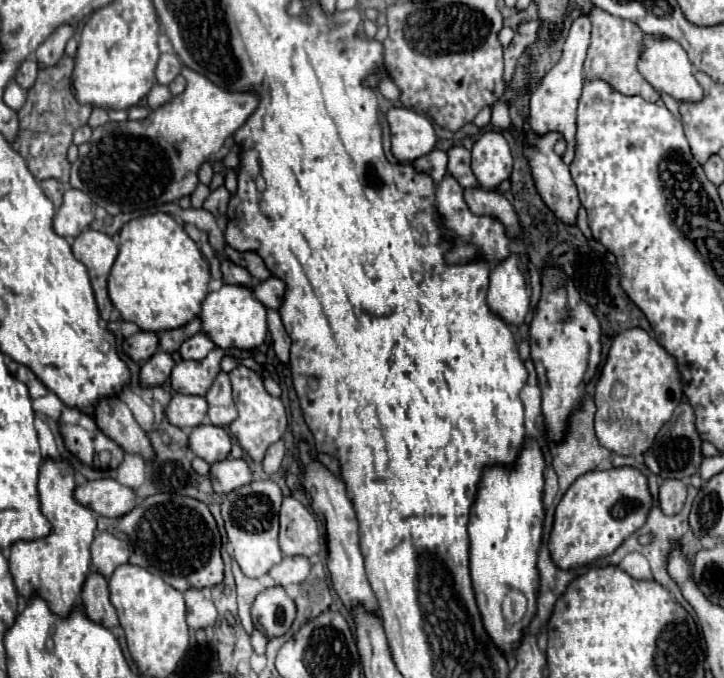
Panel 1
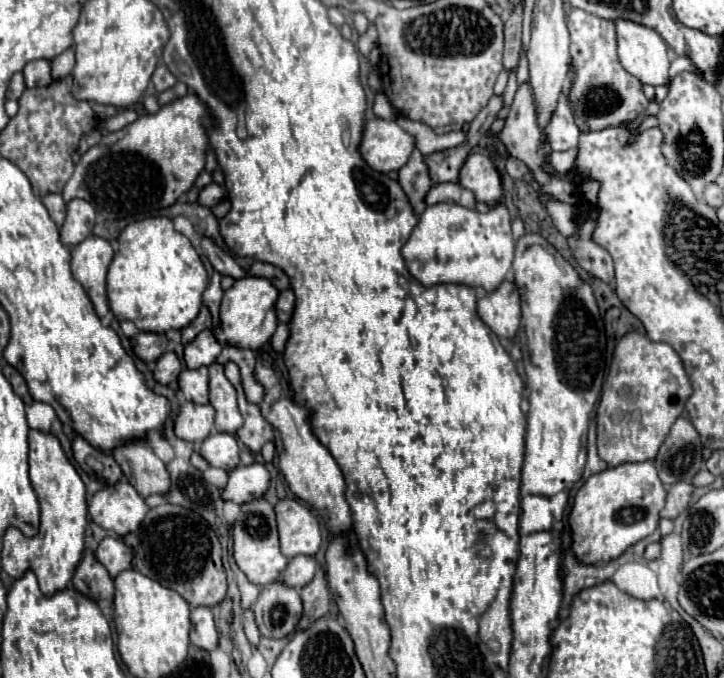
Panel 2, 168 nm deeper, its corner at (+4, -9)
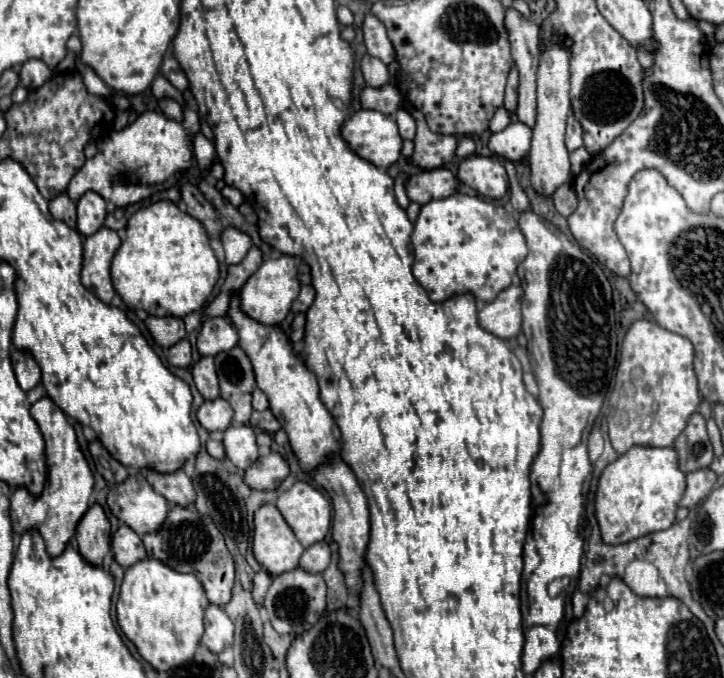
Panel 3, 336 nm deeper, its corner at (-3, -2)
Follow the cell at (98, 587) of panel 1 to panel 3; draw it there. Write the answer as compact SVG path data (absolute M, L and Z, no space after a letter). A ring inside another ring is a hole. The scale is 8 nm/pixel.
M98 503L90 505L88 511L84 513L84 517L80 519L80 523L76 525L76 545L78 545L80 553L84 555L84 559L94 565L102 565L104 555L110 551L110 521Z

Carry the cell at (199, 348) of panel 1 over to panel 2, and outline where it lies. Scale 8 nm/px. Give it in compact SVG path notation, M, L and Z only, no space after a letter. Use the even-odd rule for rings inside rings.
M203 330L193 342L185 344L183 360L185 360L187 368L209 366L221 354L221 348L223 346L213 338L213 332L211 330Z

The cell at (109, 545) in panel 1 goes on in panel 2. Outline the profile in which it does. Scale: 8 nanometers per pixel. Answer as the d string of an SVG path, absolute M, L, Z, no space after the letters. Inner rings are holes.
M105 536L99 546L95 548L95 558L107 568L109 576L115 578L119 572L129 570L131 568L131 560L133 560L133 552L117 538Z

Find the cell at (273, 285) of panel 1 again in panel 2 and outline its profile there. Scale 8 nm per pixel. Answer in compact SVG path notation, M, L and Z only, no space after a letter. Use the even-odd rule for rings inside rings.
M283 290L277 298L277 320L279 322L289 322L293 314L293 304L295 304L295 294L293 290Z

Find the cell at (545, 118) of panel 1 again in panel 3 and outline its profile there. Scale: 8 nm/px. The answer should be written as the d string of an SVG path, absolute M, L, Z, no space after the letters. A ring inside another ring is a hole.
M570 115L570 117L568 117L566 147L568 147L568 151L570 151L570 153L582 147L582 127L580 127L580 123L574 119L574 115Z

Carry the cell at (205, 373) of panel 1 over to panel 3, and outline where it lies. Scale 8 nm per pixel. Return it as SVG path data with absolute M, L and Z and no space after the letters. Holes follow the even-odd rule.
M202 357L192 367L192 375L194 375L194 383L204 399L216 399L220 395L218 377L216 377L216 369L214 369L214 357Z

